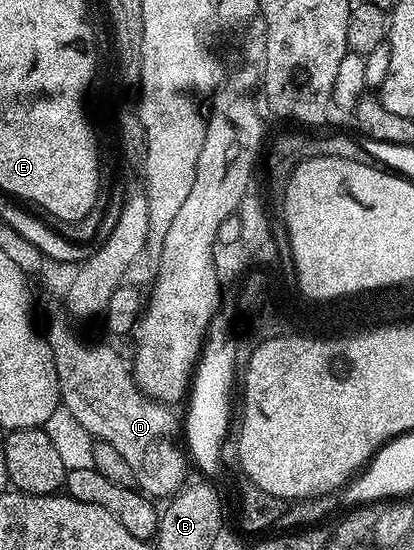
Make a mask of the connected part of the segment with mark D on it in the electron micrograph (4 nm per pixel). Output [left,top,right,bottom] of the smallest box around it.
[47,316,187,496]

